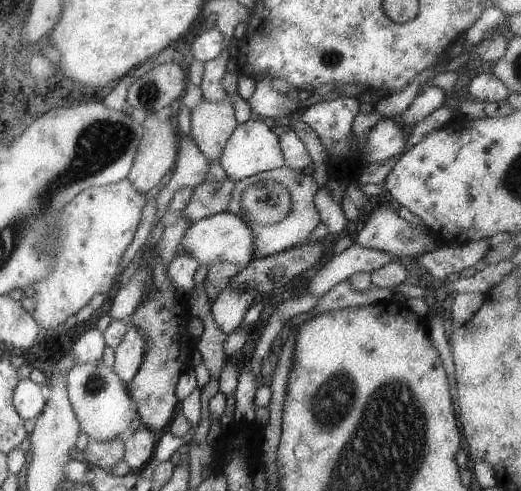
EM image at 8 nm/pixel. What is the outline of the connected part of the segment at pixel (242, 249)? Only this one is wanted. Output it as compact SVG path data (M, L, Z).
M228 210L191 223L176 249L178 251L176 254L188 254L195 257L199 265L228 262L244 268L255 255L250 225L240 216L230 213Z

